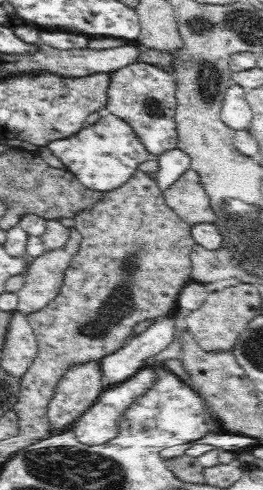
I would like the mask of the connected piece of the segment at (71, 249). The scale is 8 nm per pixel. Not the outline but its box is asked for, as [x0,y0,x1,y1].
[16,227,81,314]

